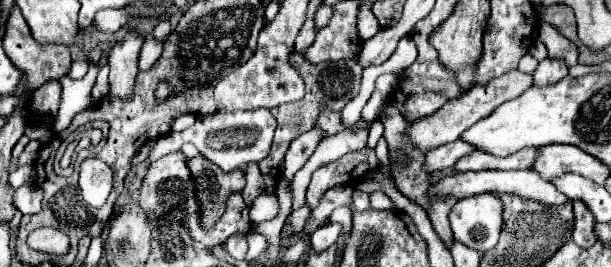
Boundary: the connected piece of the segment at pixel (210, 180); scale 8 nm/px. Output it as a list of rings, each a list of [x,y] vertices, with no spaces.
[[[204,156],[190,158],[188,166],[198,184],[196,196],[202,202],[202,226],[212,228],[212,224],[224,212],[224,202],[228,200],[228,196],[244,188],[244,170],[222,172],[222,168],[210,164],[210,160]]]

